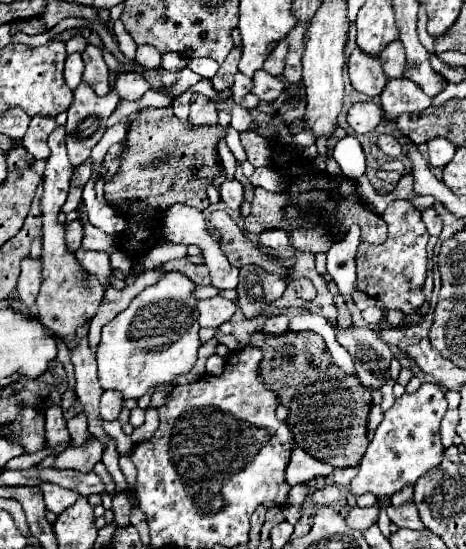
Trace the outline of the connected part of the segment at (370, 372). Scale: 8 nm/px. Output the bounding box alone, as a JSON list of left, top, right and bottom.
[334,325,392,389]

